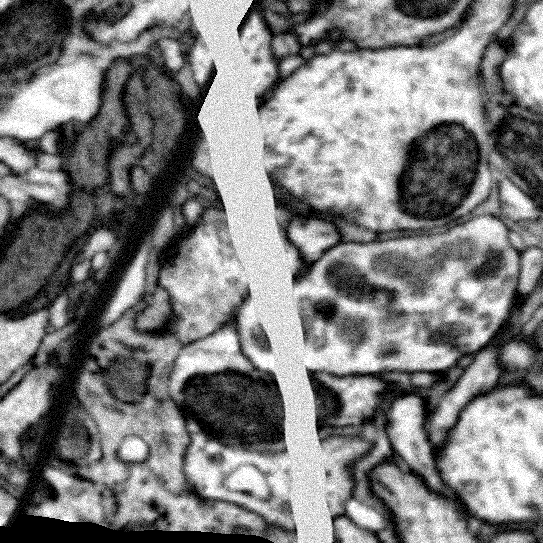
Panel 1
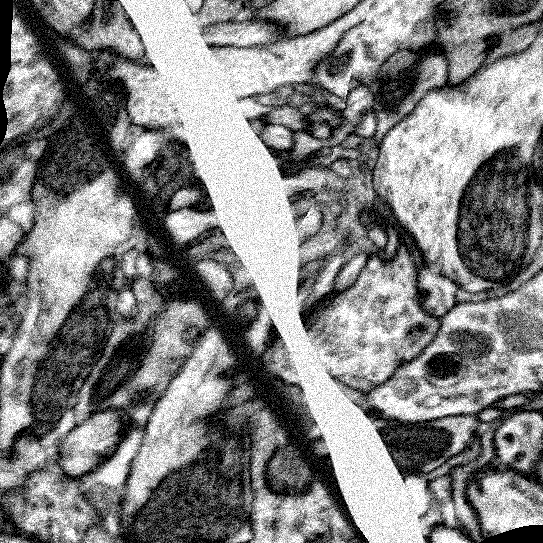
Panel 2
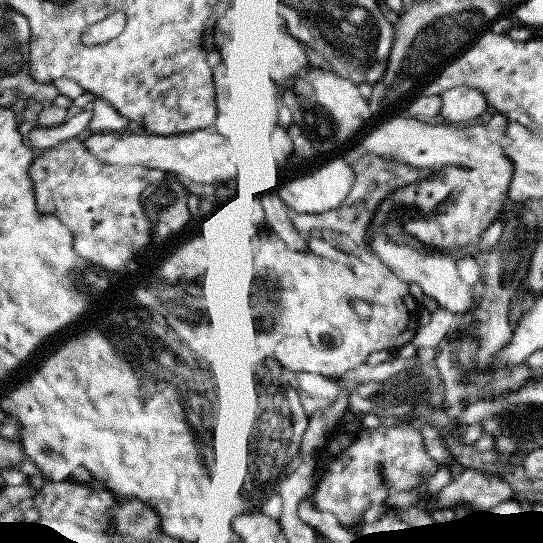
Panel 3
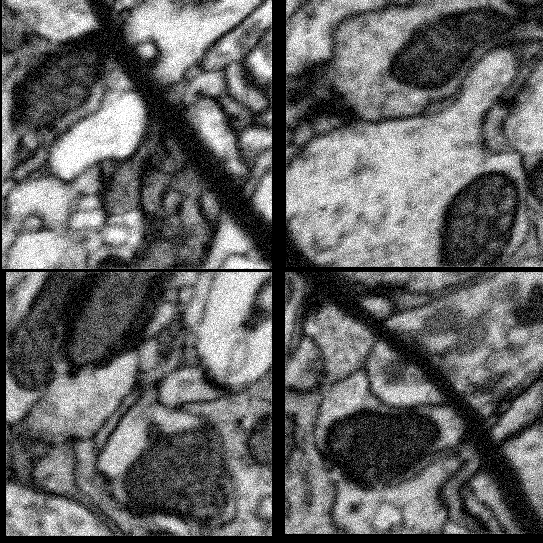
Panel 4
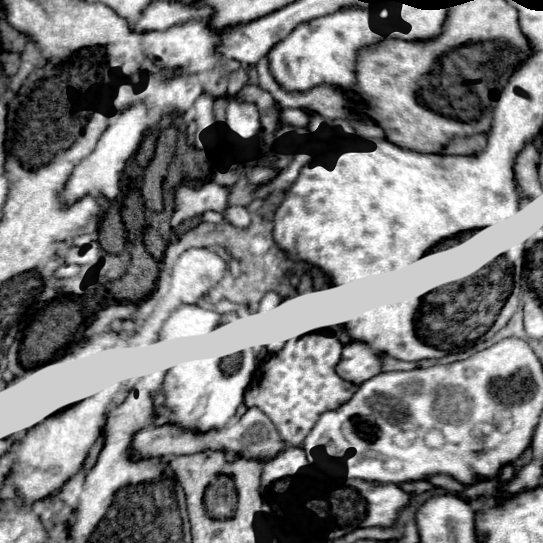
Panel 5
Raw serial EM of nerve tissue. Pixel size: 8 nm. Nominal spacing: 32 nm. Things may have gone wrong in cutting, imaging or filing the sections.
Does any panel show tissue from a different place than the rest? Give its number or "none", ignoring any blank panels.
3

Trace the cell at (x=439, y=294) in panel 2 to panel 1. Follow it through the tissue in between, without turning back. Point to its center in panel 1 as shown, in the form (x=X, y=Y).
(x=311, y=236)

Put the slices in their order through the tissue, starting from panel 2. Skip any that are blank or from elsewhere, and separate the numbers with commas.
2, 5, 4, 1

